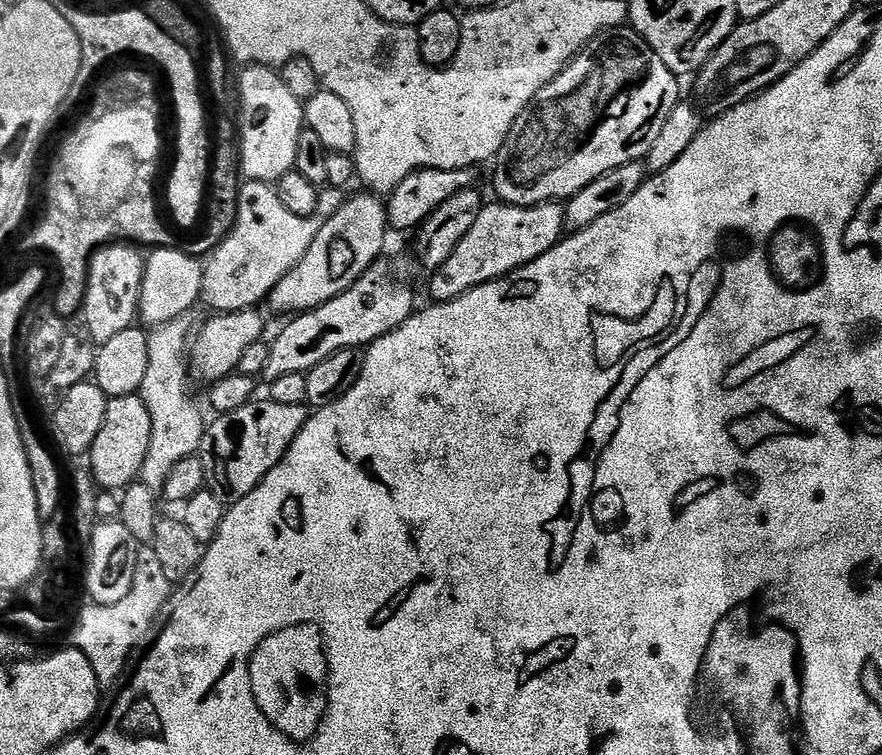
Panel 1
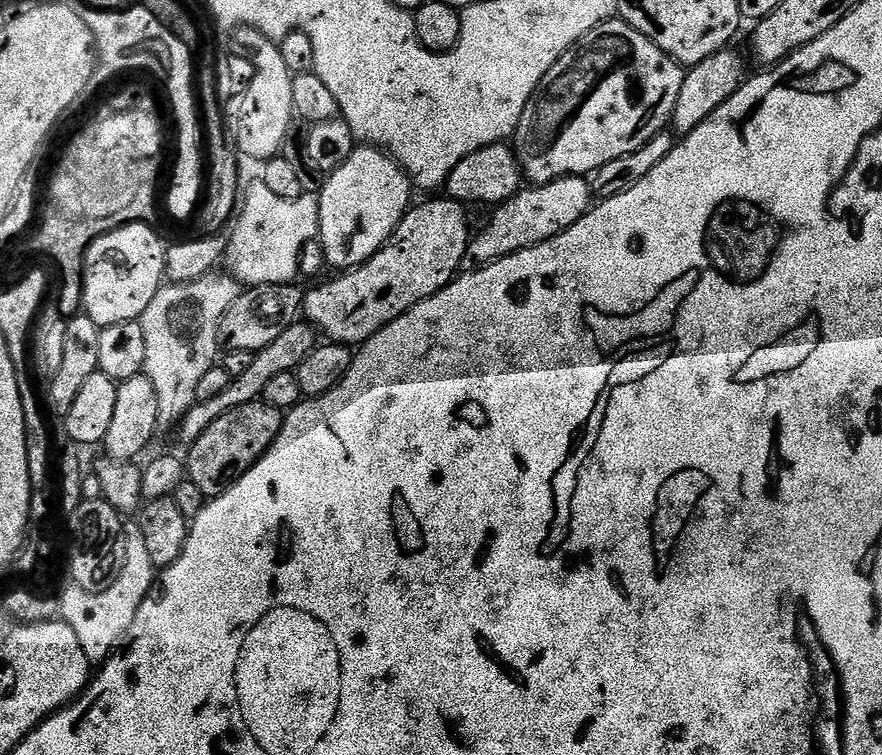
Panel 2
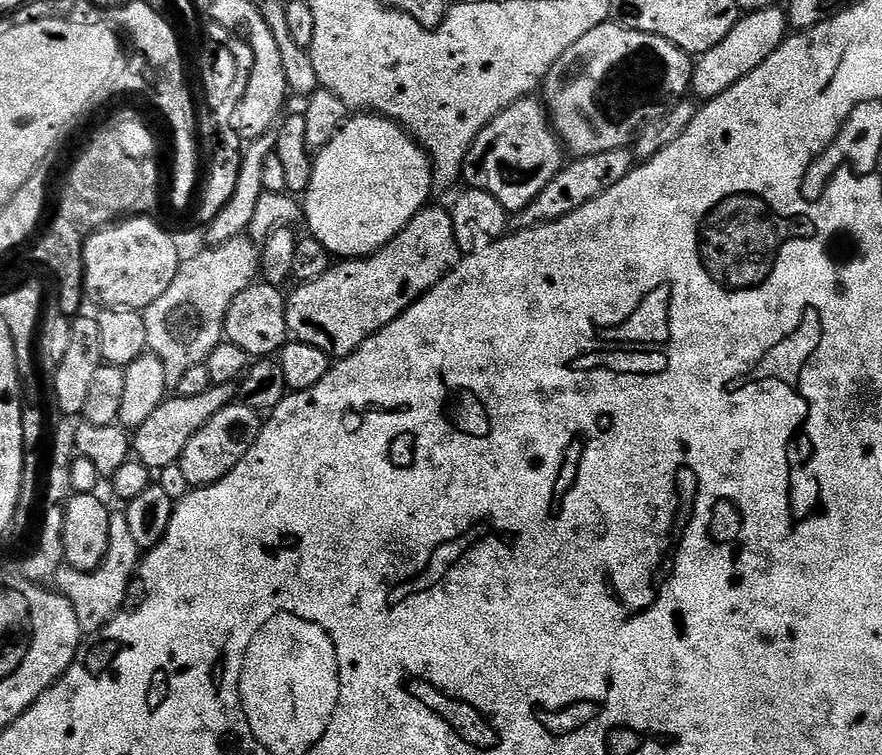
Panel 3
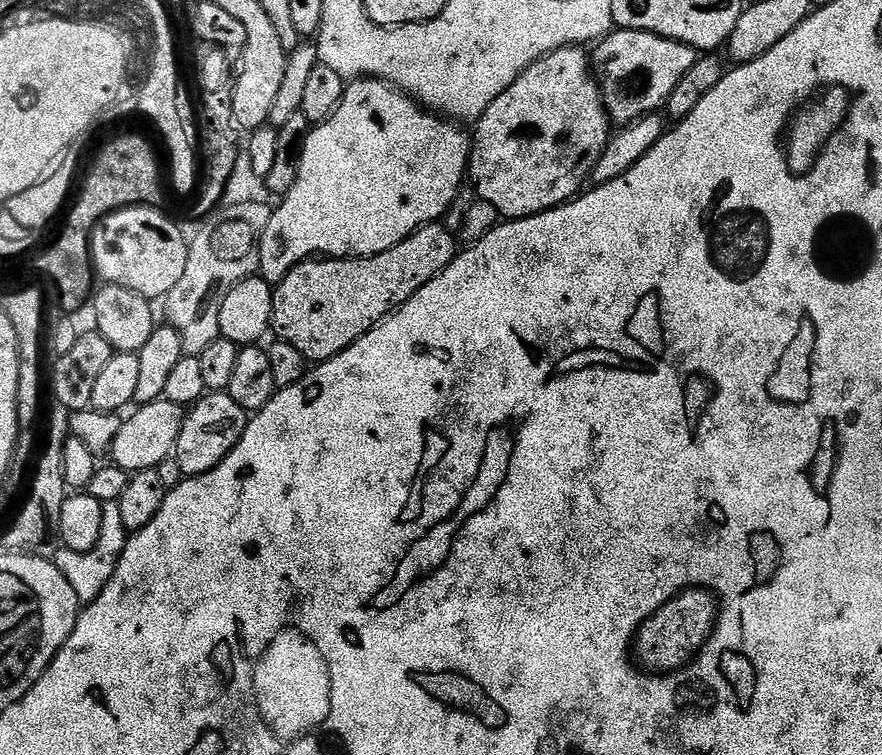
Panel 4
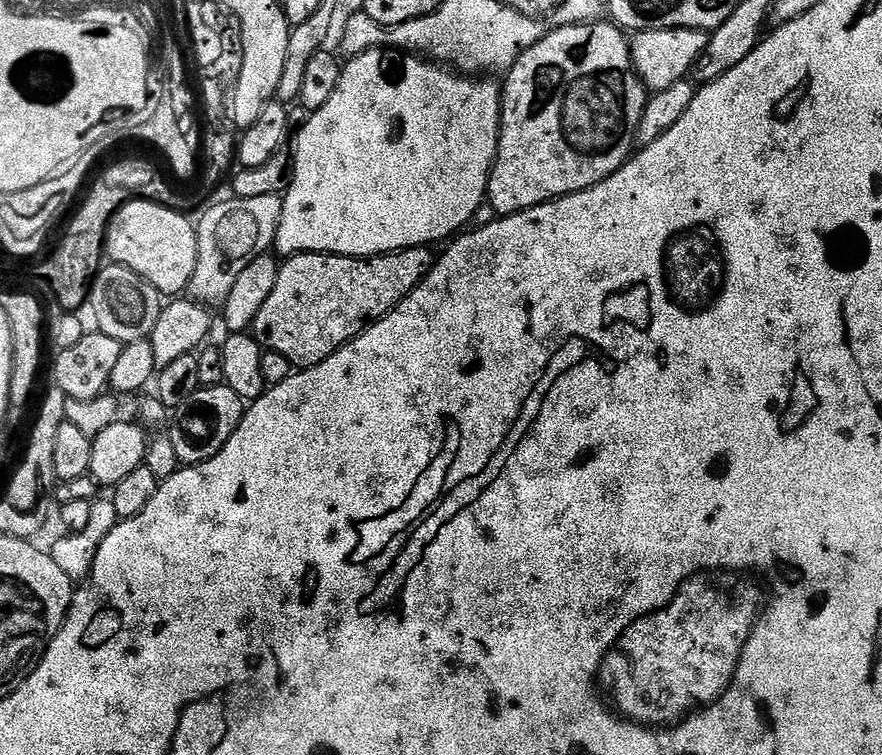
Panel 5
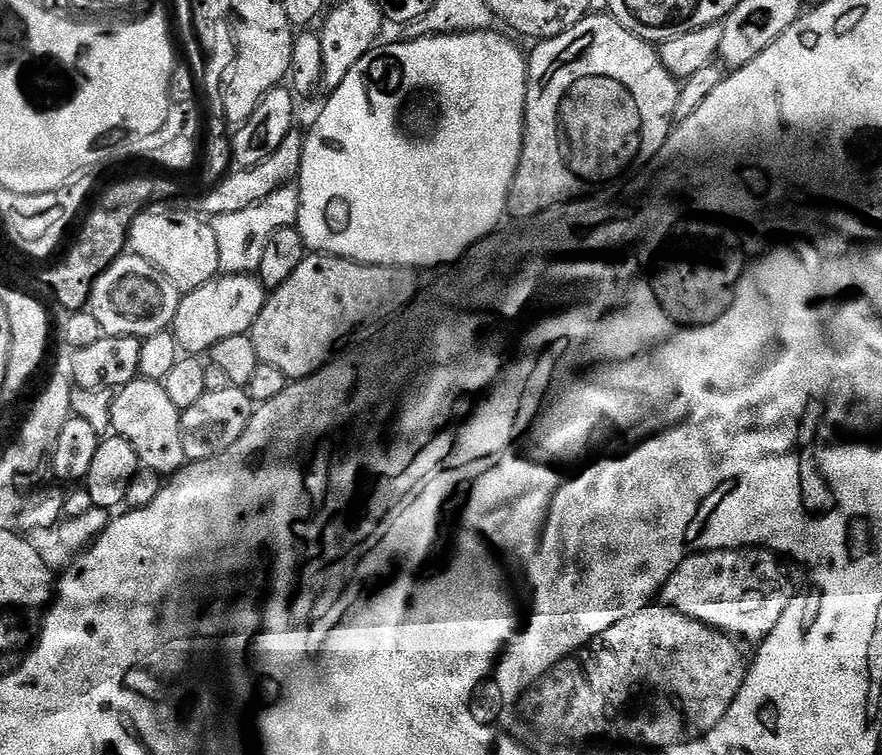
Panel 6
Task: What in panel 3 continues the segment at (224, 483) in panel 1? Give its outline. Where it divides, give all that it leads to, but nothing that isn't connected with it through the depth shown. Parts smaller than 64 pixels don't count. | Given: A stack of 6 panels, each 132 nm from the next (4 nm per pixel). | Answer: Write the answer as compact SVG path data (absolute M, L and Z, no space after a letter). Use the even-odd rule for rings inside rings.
M239 402L227 404L222 410L218 410L218 412L194 434L194 438L190 438L190 442L186 442L186 450L182 450L182 454L180 455L178 463L182 466L182 474L186 474L189 485L203 486L221 480L222 477L246 455L250 450L250 446L256 443L256 439L260 433L261 423L261 413L255 412L250 406Z

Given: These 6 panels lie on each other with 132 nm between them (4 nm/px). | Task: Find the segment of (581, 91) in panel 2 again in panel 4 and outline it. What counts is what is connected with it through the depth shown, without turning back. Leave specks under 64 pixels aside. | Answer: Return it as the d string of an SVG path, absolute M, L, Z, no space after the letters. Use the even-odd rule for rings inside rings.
M633 28L609 32L595 48L594 75L604 87L604 102L611 123L616 126L632 124L644 116L659 113L667 105L670 94L674 94L674 86L678 86L686 70L698 59L697 49L689 44Z

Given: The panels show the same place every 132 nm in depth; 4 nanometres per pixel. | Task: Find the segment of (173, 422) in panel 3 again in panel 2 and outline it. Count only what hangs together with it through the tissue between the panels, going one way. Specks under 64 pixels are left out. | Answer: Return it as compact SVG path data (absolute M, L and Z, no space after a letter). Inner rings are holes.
M293 322L289 328L282 330L282 334L278 334L278 338L274 338L274 342L270 342L253 355L250 367L242 375L229 379L222 394L218 394L215 398L197 400L192 409L180 419L179 424L175 425L174 432L177 438L184 443L184 446L191 446L194 442L198 442L198 438L202 438L202 434L206 434L206 430L210 430L210 426L214 426L214 422L218 422L218 418L222 418L222 414L238 410L238 406L257 403L263 397L267 383L277 374L295 372L317 344L317 333L307 323Z

